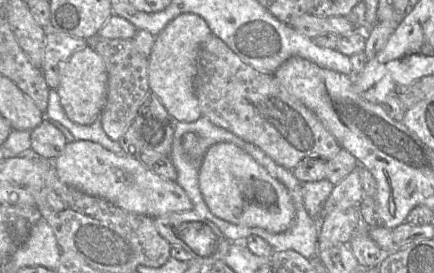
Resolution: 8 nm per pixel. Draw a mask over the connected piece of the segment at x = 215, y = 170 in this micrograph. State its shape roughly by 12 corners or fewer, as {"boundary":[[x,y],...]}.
{"boundary":[[233,143],[209,147],[199,188],[211,212],[281,233],[286,186]]}

